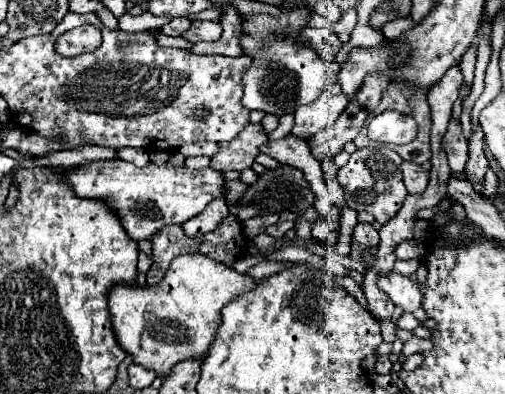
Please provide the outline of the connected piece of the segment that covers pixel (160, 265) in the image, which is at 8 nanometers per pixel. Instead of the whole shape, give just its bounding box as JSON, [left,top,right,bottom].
[146,226,192,284]

